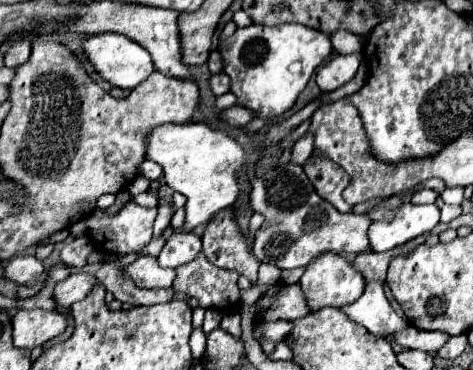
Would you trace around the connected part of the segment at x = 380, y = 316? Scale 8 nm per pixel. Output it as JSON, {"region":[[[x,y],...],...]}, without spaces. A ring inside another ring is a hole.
{"region":[[[384,280],[368,282],[364,294],[352,306],[344,306],[342,312],[350,320],[362,324],[370,334],[380,338],[386,338],[388,334],[398,332],[408,324],[388,304],[384,296]]]}

